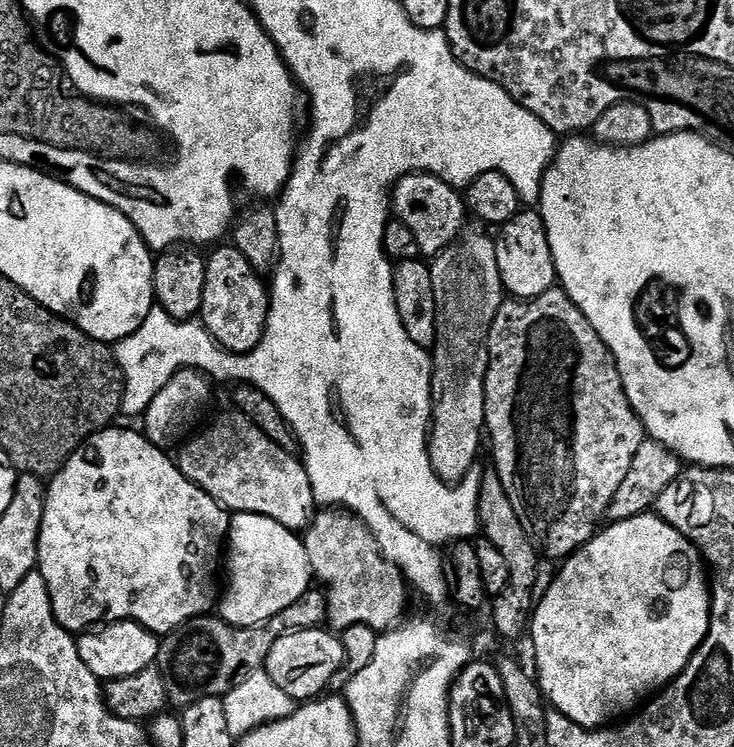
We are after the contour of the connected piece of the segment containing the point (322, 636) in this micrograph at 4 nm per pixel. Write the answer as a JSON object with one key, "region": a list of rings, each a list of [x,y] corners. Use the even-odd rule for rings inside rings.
{"region":[[[327,627],[307,628],[297,632],[285,632],[270,646],[263,671],[274,678],[275,684],[297,702],[311,702],[329,691],[332,679],[345,667],[341,637]]]}

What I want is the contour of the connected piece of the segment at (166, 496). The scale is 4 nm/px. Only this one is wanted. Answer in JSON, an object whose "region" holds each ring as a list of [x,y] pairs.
{"region":[[[109,426],[102,432],[95,432],[70,459],[66,461],[55,476],[51,477],[44,498],[42,530],[40,531],[40,559],[38,570],[48,587],[52,609],[56,621],[73,634],[83,634],[97,626],[116,624],[119,620],[132,620],[157,634],[175,632],[189,620],[207,616],[217,607],[216,571],[222,568],[222,549],[228,539],[229,513],[206,490],[202,490],[186,474],[182,474],[179,463],[172,460],[165,449],[151,444],[143,431],[131,432],[128,428]]]}

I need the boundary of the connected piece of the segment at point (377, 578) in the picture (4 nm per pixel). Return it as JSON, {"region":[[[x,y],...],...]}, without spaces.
{"region":[[[320,510],[317,511],[316,515],[312,517],[312,523],[308,525],[306,531],[303,533],[302,539],[306,546],[306,554],[310,558],[310,566],[312,567],[312,575],[317,581],[320,580],[323,591],[326,593],[328,598],[328,614],[326,617],[327,623],[331,625],[333,629],[345,630],[348,627],[362,626],[372,627],[376,633],[383,634],[399,625],[401,621],[405,619],[406,613],[404,613],[404,607],[408,604],[408,592],[410,593],[410,585],[407,580],[404,579],[404,575],[398,570],[398,566],[394,566],[387,560],[382,554],[382,550],[378,546],[374,533],[369,530],[367,524],[353,516],[351,512],[347,510]]]}

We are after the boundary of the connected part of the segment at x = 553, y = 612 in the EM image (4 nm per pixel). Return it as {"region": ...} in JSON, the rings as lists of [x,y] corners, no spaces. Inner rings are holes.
{"region":[[[655,514],[601,527],[559,568],[560,573],[545,592],[543,589],[530,617],[530,637],[536,651],[534,672],[555,711],[583,728],[599,728],[608,715],[623,717],[631,713],[641,701],[667,688],[686,670],[712,621],[710,576],[696,545]]]}

